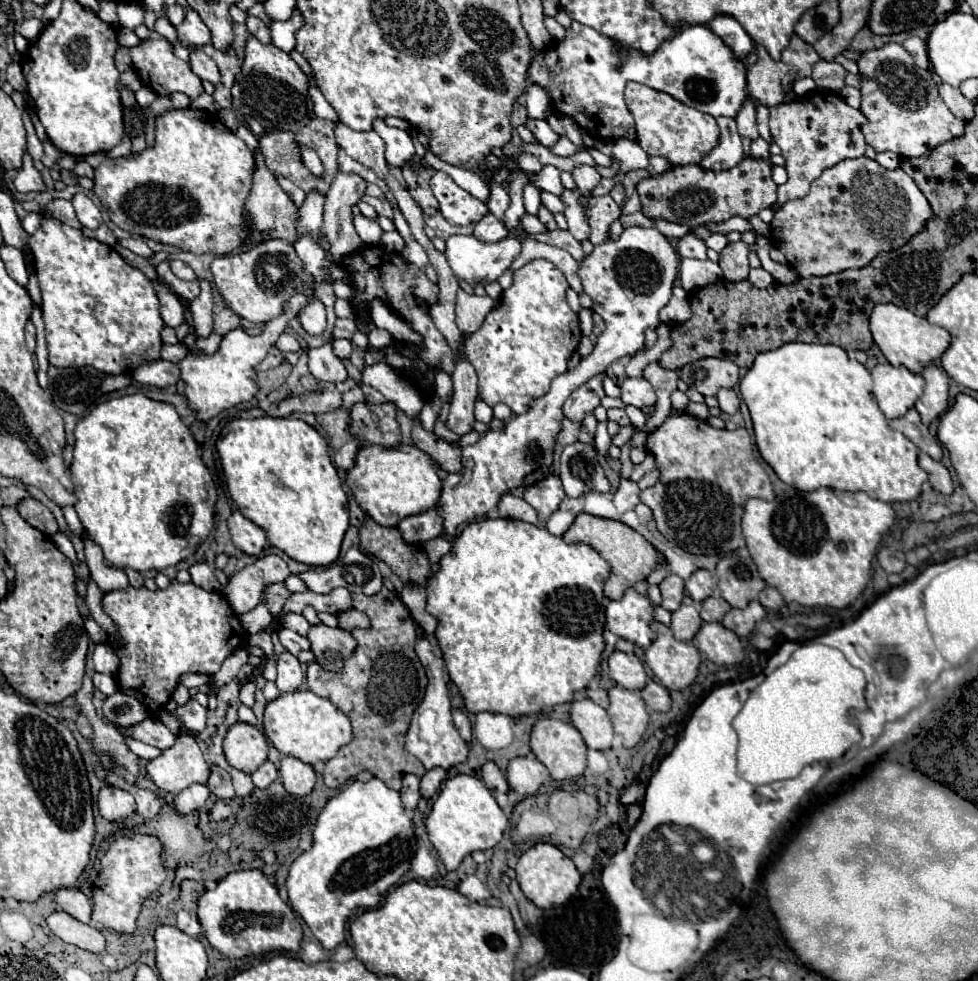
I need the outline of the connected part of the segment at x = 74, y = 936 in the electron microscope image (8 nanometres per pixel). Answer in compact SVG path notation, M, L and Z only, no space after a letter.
M53 912L51 916L47 916L47 924L49 924L51 932L67 944L73 944L73 946L89 950L89 952L105 950L105 938L99 930L95 930L89 924L83 924L79 920L73 920L65 912Z

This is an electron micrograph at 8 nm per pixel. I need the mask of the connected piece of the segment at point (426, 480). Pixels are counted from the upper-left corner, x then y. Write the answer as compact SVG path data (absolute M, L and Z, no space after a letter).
M369 446L359 450L355 466L347 472L347 484L367 516L381 526L397 526L399 520L437 506L441 498L441 478L437 470L437 462L417 446Z

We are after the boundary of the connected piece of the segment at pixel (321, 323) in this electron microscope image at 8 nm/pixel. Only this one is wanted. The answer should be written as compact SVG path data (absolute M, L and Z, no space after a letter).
M307 290L307 294L311 296L309 298L309 304L299 312L299 320L301 320L301 326L309 332L309 334L321 334L325 330L325 308L321 302L317 302L313 298L313 290Z

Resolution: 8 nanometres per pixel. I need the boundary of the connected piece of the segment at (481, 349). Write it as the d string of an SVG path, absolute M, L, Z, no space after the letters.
M529 262L513 274L513 284L503 292L499 304L487 314L485 324L475 334L465 338L463 352L475 366L475 372L479 376L479 394L483 394L485 402L491 402L491 406L495 406L497 402L505 402L515 414L521 414L527 410L527 402L531 398L547 394L551 380L567 370L567 362L577 350L581 338L579 318L565 300L567 288L569 284L565 276L551 262Z

